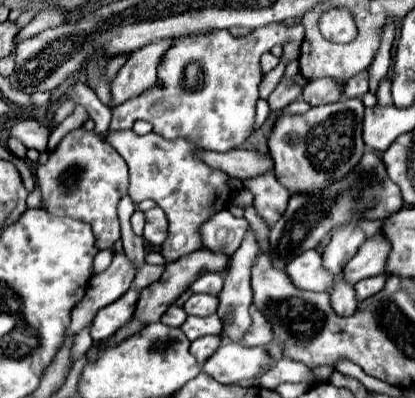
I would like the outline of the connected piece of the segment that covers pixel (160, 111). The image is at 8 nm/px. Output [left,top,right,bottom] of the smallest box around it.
[110,25,304,151]

